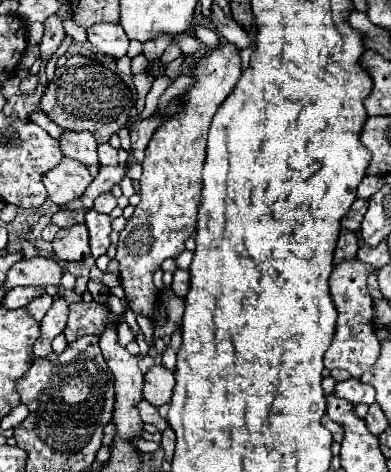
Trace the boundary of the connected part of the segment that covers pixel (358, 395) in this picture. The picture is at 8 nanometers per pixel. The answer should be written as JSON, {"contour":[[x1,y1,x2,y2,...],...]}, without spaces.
{"contour":[[353,377,337,383,335,385,335,395,343,397,351,403,365,403,365,405,375,403,375,389,367,383,361,383,359,379,353,379]]}

